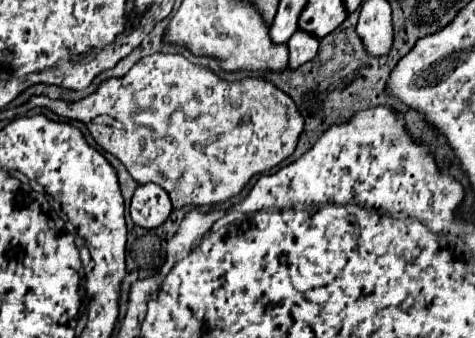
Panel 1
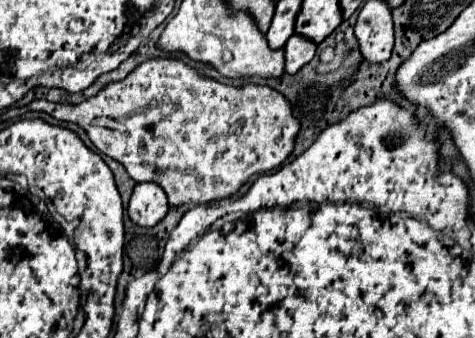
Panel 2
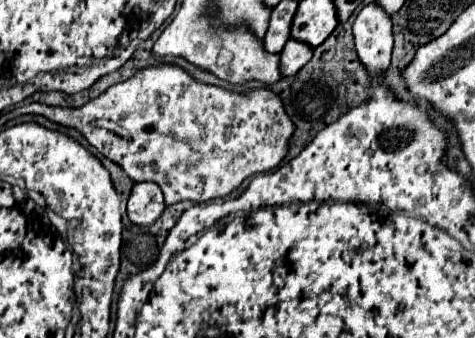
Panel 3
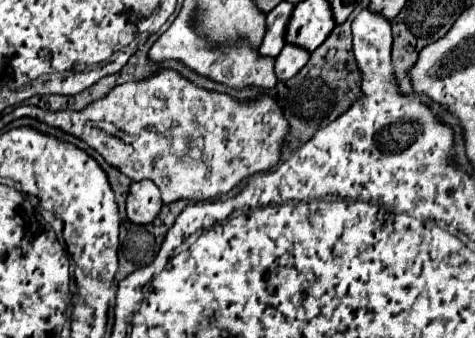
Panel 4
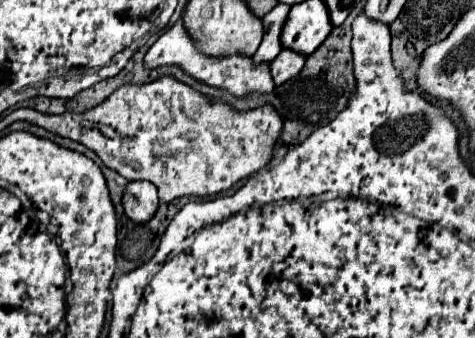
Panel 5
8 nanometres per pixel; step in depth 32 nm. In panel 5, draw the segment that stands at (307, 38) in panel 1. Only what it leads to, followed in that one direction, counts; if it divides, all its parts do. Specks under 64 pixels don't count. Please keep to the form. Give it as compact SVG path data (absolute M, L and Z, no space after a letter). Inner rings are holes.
M284 48L276 60L272 62L272 76L276 80L276 86L284 84L286 80L294 78L306 64L306 56L296 52L296 50L290 50L290 48Z

